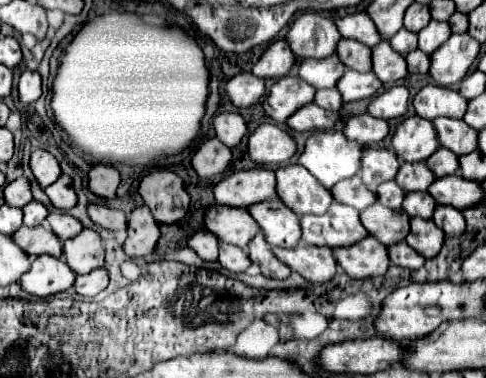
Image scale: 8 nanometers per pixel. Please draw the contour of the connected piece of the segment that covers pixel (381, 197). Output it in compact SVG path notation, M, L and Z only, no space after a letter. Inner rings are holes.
M393 181L381 183L377 187L377 201L389 209L401 209L403 199L405 199L405 191L401 191L401 187L397 187L397 183Z

